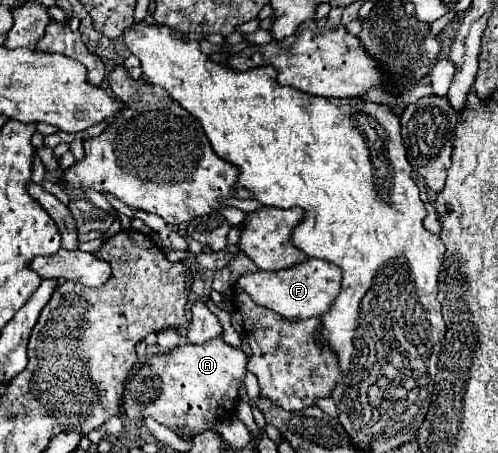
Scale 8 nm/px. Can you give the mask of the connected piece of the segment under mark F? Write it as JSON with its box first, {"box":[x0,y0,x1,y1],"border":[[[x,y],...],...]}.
{"box":[239,258,343,320],"border":[[[311,258],[283,272],[257,270],[253,274],[243,274],[239,278],[239,284],[243,290],[247,290],[247,294],[251,294],[251,298],[257,304],[267,306],[269,310],[281,314],[287,320],[297,320],[297,318],[321,318],[325,312],[329,312],[335,298],[341,294],[341,280],[343,270],[339,266]]]}

